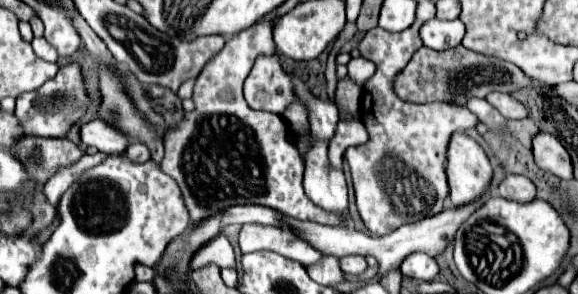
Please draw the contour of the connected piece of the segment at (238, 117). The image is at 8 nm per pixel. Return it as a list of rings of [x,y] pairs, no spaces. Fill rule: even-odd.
[[[256,23],[236,33],[232,39],[228,39],[224,49],[216,57],[212,57],[212,61],[206,63],[206,67],[196,79],[194,95],[192,95],[194,111],[184,113],[182,121],[166,129],[164,133],[166,153],[158,165],[166,175],[170,175],[180,185],[184,205],[190,213],[188,229],[194,229],[198,223],[214,217],[216,213],[224,213],[232,205],[246,205],[246,203],[272,205],[272,209],[282,209],[284,215],[302,221],[312,221],[322,225],[344,225],[340,217],[332,217],[330,213],[324,213],[324,209],[316,209],[316,205],[312,205],[312,201],[308,201],[308,197],[304,195],[302,189],[304,161],[294,141],[288,137],[286,121],[280,115],[250,109],[242,95],[244,79],[248,77],[256,57],[260,53],[276,53],[272,41],[272,25],[274,23]]]

